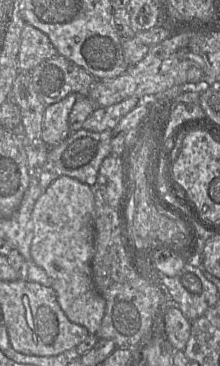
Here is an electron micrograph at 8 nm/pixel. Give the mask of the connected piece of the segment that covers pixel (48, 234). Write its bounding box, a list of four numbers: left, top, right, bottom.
[31,176,105,334]

